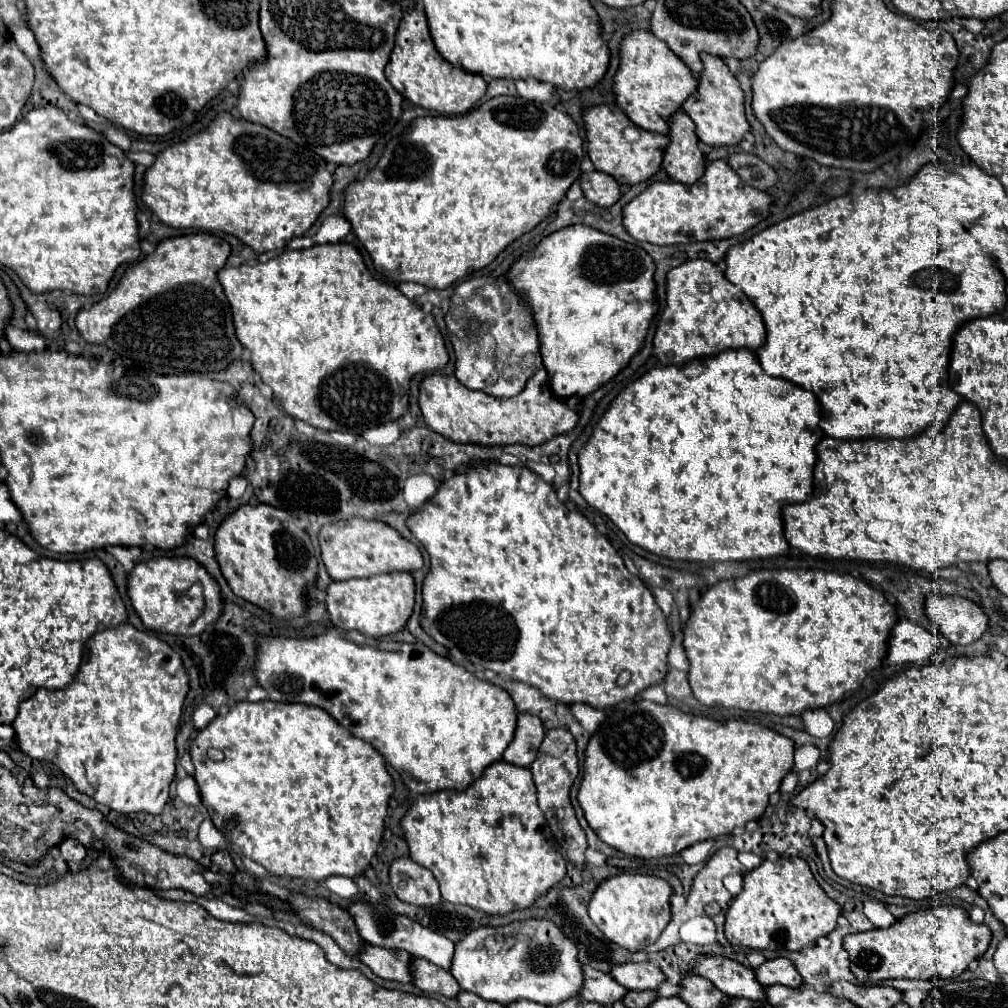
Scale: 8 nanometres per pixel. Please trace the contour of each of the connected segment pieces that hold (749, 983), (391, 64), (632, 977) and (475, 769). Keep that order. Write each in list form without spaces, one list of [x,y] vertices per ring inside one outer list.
[[[699,956],[693,972],[711,980],[723,994],[747,998],[747,1000],[765,1000],[765,988],[759,984],[755,972],[747,966],[741,966],[735,960],[723,956]]]
[[[415,8],[401,18],[395,36],[395,48],[385,66],[385,76],[391,82],[391,86],[413,104],[447,116],[469,112],[487,92],[487,82],[479,74],[469,74],[463,68],[451,66],[435,50],[427,26],[427,16],[421,8]]]
[[[653,962],[615,966],[611,970],[611,976],[627,990],[637,990],[637,992],[643,992],[645,988],[657,990],[659,984],[665,982],[665,974],[661,972],[661,968],[653,966]]]
[[[329,630],[327,634],[309,638],[309,640],[297,640],[297,638],[263,638],[261,646],[259,646],[259,654],[257,654],[257,662],[255,662],[255,676],[259,686],[263,686],[269,692],[269,700],[273,702],[301,702],[301,704],[311,704],[311,706],[319,706],[325,712],[329,712],[341,726],[345,726],[353,736],[367,740],[403,778],[405,786],[413,792],[413,794],[425,794],[425,792],[439,792],[439,790],[465,790],[469,784],[473,784],[473,780],[477,780],[483,770],[501,760],[505,748],[511,744],[513,740],[513,732],[515,732],[515,724],[517,724],[517,710],[515,710],[515,702],[511,700],[511,696],[485,680],[475,678],[471,672],[467,672],[463,666],[453,664],[451,660],[435,654],[433,650],[429,650],[423,642],[415,642],[415,644],[405,644],[405,642],[389,642],[389,640],[375,640],[369,638],[361,632],[339,632],[339,630]]]

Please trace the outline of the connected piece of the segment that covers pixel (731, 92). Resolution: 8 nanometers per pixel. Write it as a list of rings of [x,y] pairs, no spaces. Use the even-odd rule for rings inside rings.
[[[701,54],[705,70],[699,78],[697,92],[685,100],[683,110],[689,114],[689,118],[697,124],[697,136],[707,146],[737,146],[739,140],[745,138],[747,132],[751,132],[751,126],[745,116],[745,94],[739,86],[739,80],[731,74],[727,64],[711,54]]]

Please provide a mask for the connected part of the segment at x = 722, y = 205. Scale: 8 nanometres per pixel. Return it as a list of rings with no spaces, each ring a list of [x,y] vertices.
[[[715,160],[707,164],[705,176],[693,186],[681,182],[651,184],[623,208],[623,226],[635,240],[657,246],[719,240],[745,234],[763,222],[771,212],[771,204],[773,198],[745,184],[737,172],[731,172],[727,160]]]

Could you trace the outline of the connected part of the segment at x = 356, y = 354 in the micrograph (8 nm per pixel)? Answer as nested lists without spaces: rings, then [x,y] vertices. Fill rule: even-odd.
[[[347,242],[315,244],[307,250],[287,250],[287,252],[279,254],[277,258],[271,258],[269,262],[257,262],[253,266],[243,264],[239,268],[223,268],[219,272],[219,282],[225,290],[231,310],[233,310],[233,324],[235,324],[237,338],[247,350],[251,350],[251,362],[253,362],[255,372],[261,376],[261,380],[265,384],[269,384],[273,388],[273,396],[283,402],[283,408],[287,410],[287,414],[311,424],[313,428],[339,430],[339,432],[349,432],[349,434],[361,436],[365,430],[369,430],[373,426],[399,420],[399,416],[403,416],[407,412],[411,378],[415,374],[441,370],[449,362],[445,340],[443,340],[433,316],[425,314],[421,310],[421,306],[411,302],[403,292],[399,292],[397,286],[375,280],[363,262],[363,256],[359,254],[359,250],[353,244],[347,244]]]

